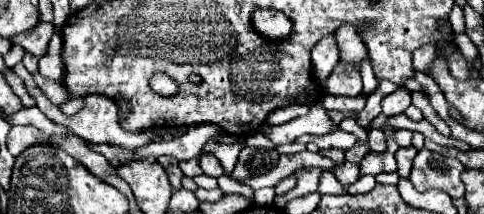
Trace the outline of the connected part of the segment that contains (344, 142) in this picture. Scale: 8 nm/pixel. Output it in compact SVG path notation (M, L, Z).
M335 131L327 137L311 137L311 135L303 135L303 143L313 141L315 145L319 145L319 149L329 149L329 147L341 147L341 149L349 149L357 143L357 137L353 133L345 133L345 131Z

